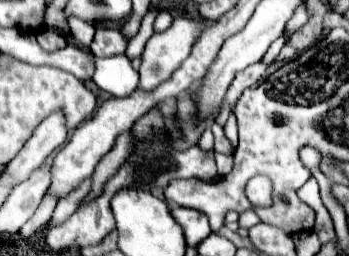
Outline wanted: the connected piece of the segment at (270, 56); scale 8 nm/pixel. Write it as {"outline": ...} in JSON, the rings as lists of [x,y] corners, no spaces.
{"outline":[[[279,37],[270,45],[267,52],[263,56],[262,61],[266,63],[268,66],[270,66],[275,61],[283,46],[284,37]]]}

